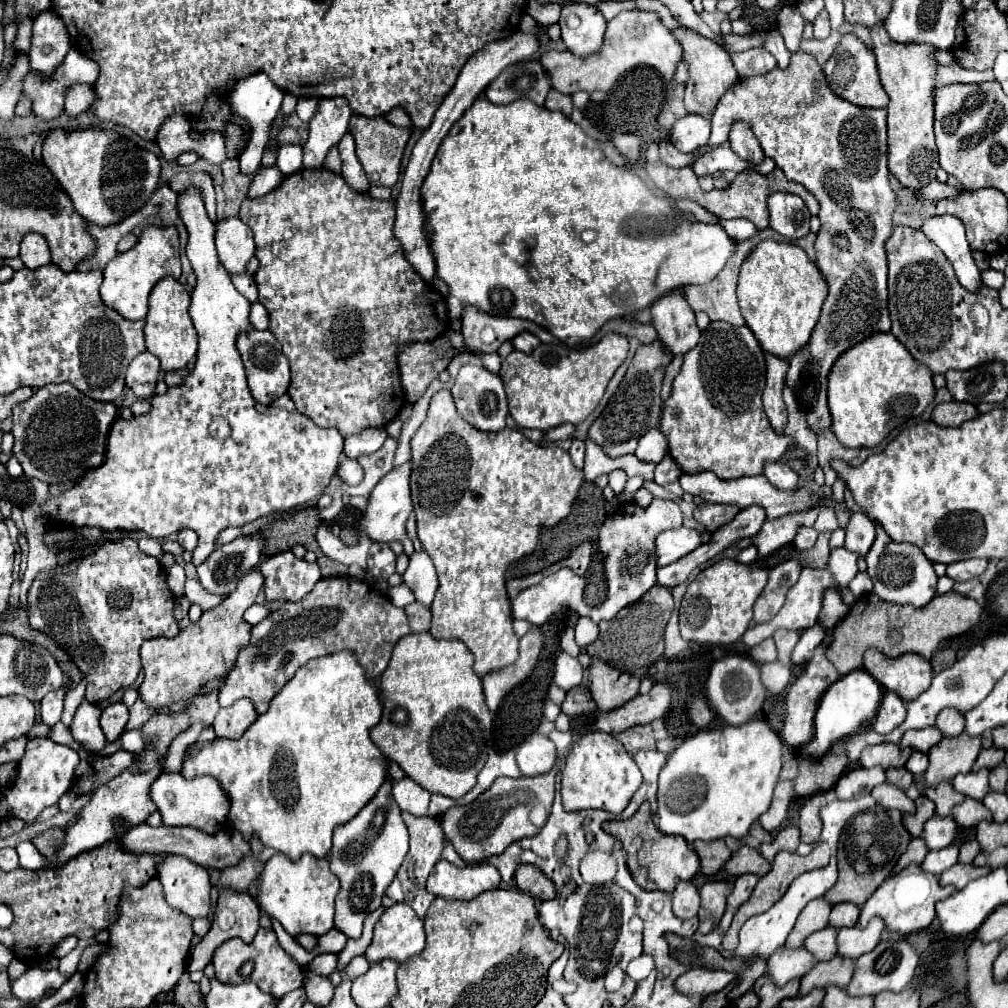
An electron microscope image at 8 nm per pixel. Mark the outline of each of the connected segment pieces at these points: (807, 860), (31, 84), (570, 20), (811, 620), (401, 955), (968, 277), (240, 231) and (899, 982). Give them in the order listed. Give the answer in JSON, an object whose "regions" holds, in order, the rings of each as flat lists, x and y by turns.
{"regions":[[[818,843,818,845,812,849,812,853,806,855,806,857,800,857,798,853,790,853,790,851,780,851,780,853,774,857,774,861,772,861,772,869,770,869,764,877,760,877,760,881,758,881,758,885,754,887,750,899,748,899,748,901,738,909,738,913,734,915,732,925,730,925,730,929,726,931,726,935,724,935,722,947,728,949,728,951,734,951,734,949,738,947,738,931,740,931,742,923,744,923,748,917,768,911,776,901,782,899,782,895,788,891,790,883,792,883,798,875,802,875,802,873,806,873,806,871,812,871,812,869,826,867,826,865,828,865,828,859,830,859,830,849,828,849,826,843]],[[70,49,68,55,66,55,66,59,62,61,62,65,58,65,54,69,54,75,44,77,40,71,30,69,30,73,24,77,20,93,30,97,32,111,34,111,36,117,40,117,44,121,52,121,52,119,56,119,56,117,60,117,64,113,64,101,66,101,66,95,68,95,70,87,74,87,78,83,90,83,92,85,96,77,98,77,98,65,92,59,88,59,88,57,80,55,78,51]],[[570,3,562,7,560,27,568,51,574,55,592,55,602,47,606,19,598,7]],[[838,547,838,549,832,549,830,555,828,555,828,565,824,569,808,569,804,567,802,573,800,573,800,579,796,585,792,585,786,593,786,601,782,605,782,609,776,613,774,619,770,619,768,623,762,623,762,625,756,625,752,629,748,629,744,635,742,635,742,641,748,645,748,647,754,647,758,643,762,643,764,639,772,637,776,629,790,629,790,631,804,631,804,629,810,629,818,623,820,619,820,613,822,613,822,603,824,603,824,591,826,589,834,589,834,591,842,591,850,585,850,581,856,577,858,573,858,553,852,553,844,547]],[[396,903,388,907,374,929,372,945,364,957,368,963,392,959,396,963,408,961,424,949,424,923,408,903]],[[934,215,926,217,920,229,932,243,940,247,940,251,952,263,958,281,968,291,976,291,982,285,982,279,980,279,980,269,972,259,962,221,950,215]],[[238,217,222,219,216,223,216,251,222,267,230,275,246,273,248,261,254,257,252,229]],[[880,941,874,951,856,959,854,979,846,987,848,995,878,995,882,991,902,991,910,979,914,977,914,969,918,965,918,953,906,941]]]}

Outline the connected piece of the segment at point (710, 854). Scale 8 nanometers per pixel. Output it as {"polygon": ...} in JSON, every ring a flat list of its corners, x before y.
{"polygon":[[722,839,716,841,696,841,694,843,694,851,700,857,700,865,702,865,702,873,704,875,714,875,722,869,722,865,730,859,730,849,726,847,726,843]]}

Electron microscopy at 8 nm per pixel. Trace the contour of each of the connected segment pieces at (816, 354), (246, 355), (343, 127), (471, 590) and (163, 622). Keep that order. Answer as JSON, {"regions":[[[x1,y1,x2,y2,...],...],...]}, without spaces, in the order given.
{"regions":[[[796,51,790,55,790,67,772,69,762,77,748,77,738,81,726,97,718,101,718,107,712,117,712,135,710,145,718,147,728,141,730,127,736,121,744,121,754,129,756,139,766,157,774,159,776,167,780,167,786,179,804,185,820,203,820,231,816,233,816,265,826,277,828,295,822,305,820,321,810,337,810,361,802,369,802,375,816,377,816,403,806,411,808,425,816,435,830,429,830,411,826,403,826,377,828,369,834,365,836,357,846,349,856,345,858,341,874,335,890,331,888,317,888,291,886,291,886,251,884,241,892,235,892,215,896,211,896,193,890,185,888,171,888,139,886,139,886,109,858,107,848,103,830,91,824,69,818,65,812,53]],[[250,331,250,333,242,333,236,341,236,347,242,355,244,367,246,367,246,377,248,377,248,387,252,397,258,403,270,405,274,399,282,397,288,391,288,383,290,383,290,369,288,369,288,361,282,355,278,341,274,339,274,335,270,331]],[[342,97,318,99,318,109,310,119,310,135,304,151,302,167,318,169,332,145,338,145,342,135,348,131,350,105]],[[440,389,430,399,428,417,412,437,412,463,410,487,418,539,434,561,440,581,432,603,430,633,434,639,462,641,474,655,474,671,478,677,500,671,500,667,508,667,518,659,518,637,512,631,504,571,512,561,534,551,542,525,556,525,570,513,578,489,584,483,584,471,576,469,570,455,558,445,544,447,532,443,514,429,504,429,500,433,482,433,474,429,458,415,448,389]],[[112,539,94,549,84,559,72,561,64,567,44,569,32,581,28,591,28,619,30,627,50,635,62,647,86,679,86,699,92,703,112,697,118,689,130,687,140,673,140,645,154,637,176,637,180,625,174,617,176,597,166,585,166,571,158,559,142,553,136,539]]]}

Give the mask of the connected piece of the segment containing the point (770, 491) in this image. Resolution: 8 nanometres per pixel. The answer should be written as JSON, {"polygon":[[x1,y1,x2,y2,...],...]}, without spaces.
{"polygon":[[682,473,678,483,684,489,684,493,700,495,708,503,728,503,728,505,736,505,740,509,750,507,750,505,760,505,760,507,764,507,768,521,780,519,780,517,784,517,788,513,794,513,794,511,806,511,812,505,820,505,818,493,812,493,812,491,806,491,806,489,800,489,796,493,782,493,782,491,774,489,764,475,754,475,750,479,734,479,734,481,726,483,726,481,722,481,722,479,718,479,716,475,710,475,710,473,698,473,698,475]]}

